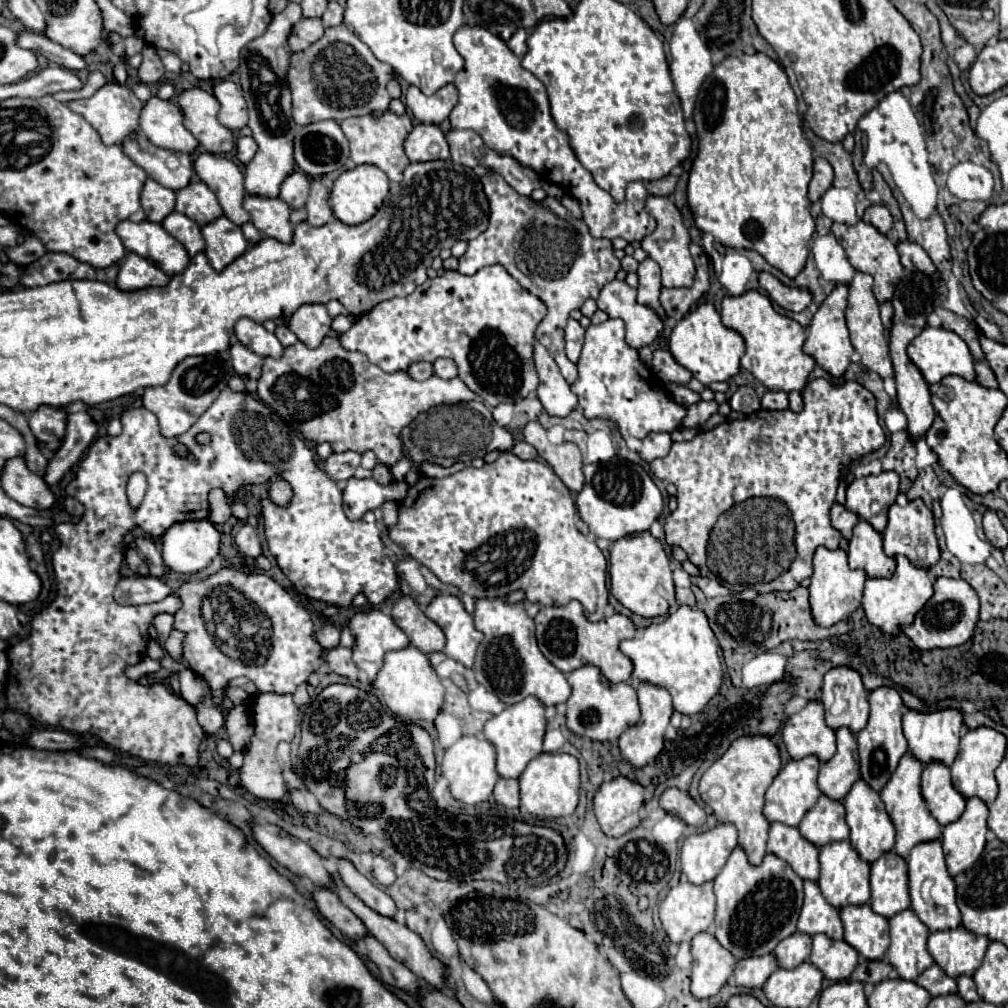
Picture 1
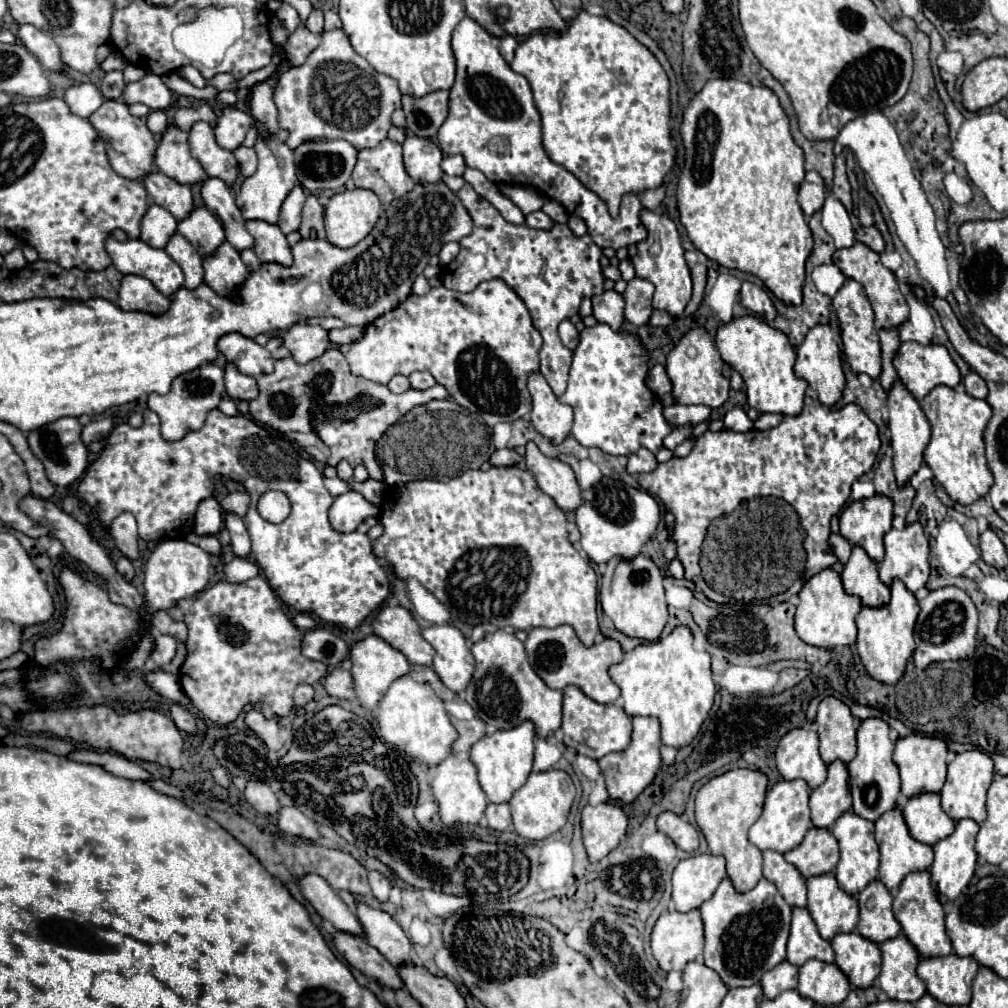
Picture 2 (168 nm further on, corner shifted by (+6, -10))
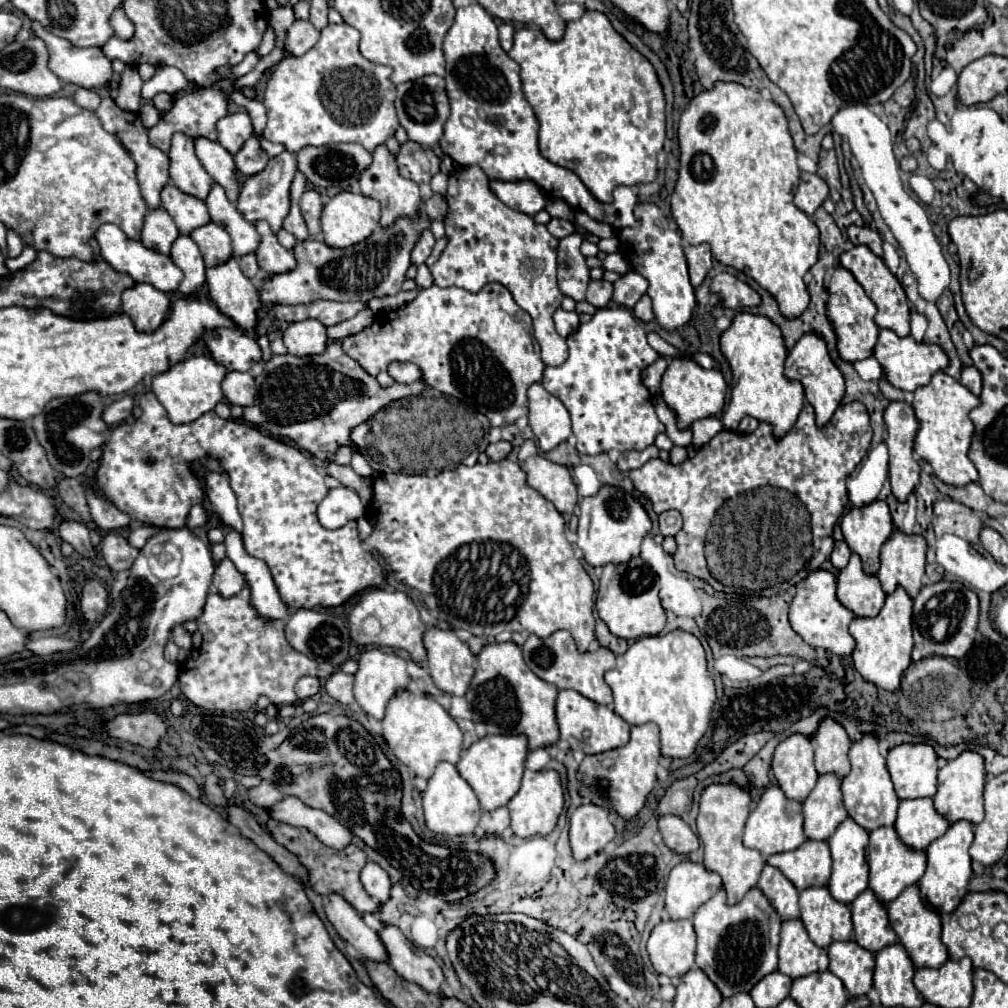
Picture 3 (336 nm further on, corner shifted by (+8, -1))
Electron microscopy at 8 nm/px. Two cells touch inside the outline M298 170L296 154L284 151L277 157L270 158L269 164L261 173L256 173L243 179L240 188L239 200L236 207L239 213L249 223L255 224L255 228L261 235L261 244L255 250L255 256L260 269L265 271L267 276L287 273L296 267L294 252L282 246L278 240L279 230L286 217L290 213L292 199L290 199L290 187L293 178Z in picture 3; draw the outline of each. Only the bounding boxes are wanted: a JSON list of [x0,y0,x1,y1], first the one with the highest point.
[[236,151,298,234],[255,221,296,276]]

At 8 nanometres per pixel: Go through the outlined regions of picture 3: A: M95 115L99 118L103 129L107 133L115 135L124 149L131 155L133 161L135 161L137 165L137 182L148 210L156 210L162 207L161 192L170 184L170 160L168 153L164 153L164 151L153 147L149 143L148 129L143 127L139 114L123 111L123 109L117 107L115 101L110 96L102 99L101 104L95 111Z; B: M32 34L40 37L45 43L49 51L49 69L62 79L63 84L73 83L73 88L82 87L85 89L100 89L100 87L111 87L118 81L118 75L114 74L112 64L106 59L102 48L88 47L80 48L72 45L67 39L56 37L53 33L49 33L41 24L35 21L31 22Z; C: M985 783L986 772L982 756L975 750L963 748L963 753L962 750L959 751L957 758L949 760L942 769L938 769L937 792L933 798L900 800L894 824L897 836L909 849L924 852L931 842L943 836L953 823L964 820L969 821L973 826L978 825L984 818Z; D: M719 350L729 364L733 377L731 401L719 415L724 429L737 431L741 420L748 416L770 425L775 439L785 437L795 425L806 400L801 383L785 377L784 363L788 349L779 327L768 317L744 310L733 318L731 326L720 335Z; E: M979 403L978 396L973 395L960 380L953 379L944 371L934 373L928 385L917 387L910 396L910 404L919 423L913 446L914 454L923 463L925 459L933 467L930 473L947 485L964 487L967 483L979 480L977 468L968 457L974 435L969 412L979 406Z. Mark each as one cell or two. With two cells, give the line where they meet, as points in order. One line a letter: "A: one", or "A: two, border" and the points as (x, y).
A: one
B: one
C: two, border (932, 798), (932, 806), (950, 825)
D: one
E: one

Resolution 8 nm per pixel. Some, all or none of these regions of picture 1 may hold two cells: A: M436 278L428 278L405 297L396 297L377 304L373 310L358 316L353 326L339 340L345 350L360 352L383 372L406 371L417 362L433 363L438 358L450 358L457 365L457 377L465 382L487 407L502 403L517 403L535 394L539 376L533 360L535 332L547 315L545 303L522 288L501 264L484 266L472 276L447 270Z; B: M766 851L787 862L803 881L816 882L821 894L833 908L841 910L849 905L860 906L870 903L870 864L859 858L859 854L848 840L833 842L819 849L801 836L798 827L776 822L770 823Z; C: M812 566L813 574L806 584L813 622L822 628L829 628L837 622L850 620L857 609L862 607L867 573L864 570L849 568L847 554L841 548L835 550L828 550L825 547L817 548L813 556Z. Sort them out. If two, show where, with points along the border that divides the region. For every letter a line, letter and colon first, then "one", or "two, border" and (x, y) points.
A: one
B: two, border (820, 849), (818, 851), (819, 877), (817, 882)
C: one

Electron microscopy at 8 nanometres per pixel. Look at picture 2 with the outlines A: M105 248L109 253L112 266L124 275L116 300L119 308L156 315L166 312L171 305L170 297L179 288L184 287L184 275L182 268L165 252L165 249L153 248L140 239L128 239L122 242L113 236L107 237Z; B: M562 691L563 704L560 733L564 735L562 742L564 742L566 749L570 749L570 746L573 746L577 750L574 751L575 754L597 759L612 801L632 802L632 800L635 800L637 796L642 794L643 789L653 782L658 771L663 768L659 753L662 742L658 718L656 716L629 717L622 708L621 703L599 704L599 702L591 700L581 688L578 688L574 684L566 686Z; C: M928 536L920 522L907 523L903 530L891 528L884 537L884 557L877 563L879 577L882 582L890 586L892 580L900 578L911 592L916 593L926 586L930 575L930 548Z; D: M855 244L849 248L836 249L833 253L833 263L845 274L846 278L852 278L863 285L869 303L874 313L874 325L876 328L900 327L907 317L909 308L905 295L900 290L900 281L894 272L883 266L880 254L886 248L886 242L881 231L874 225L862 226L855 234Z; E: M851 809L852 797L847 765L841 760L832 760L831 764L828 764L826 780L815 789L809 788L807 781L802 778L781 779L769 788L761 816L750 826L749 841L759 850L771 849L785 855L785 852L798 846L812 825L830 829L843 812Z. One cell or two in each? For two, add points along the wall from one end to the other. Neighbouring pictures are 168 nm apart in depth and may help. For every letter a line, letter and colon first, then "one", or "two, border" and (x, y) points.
A: two, border (124, 275), (127, 273), (142, 275), (169, 297)
B: two, border (632, 717), (631, 737), (627, 746), (618, 751), (606, 753), (598, 761)
C: one
D: two, border (856, 241), (862, 241), (879, 254)
E: two, border (812, 789), (808, 799), (809, 816), (812, 824)

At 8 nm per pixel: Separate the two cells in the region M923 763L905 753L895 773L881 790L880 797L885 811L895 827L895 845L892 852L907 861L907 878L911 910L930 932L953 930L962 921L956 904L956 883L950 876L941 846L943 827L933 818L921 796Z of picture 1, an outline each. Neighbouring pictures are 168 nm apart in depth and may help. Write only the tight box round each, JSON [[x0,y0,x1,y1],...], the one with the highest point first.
[[880,753,943,859],[907,841,962,932]]

